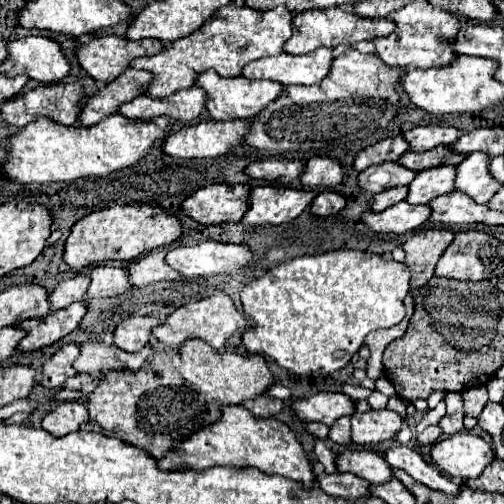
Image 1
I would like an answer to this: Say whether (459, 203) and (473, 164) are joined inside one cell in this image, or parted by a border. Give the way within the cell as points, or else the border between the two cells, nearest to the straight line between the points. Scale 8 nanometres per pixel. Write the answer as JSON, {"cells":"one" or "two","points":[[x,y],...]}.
{"cells":"two","points":[[455,191],[461,192],[462,194],[466,194],[466,196],[469,196],[474,202],[477,202],[478,204],[486,205]]}

